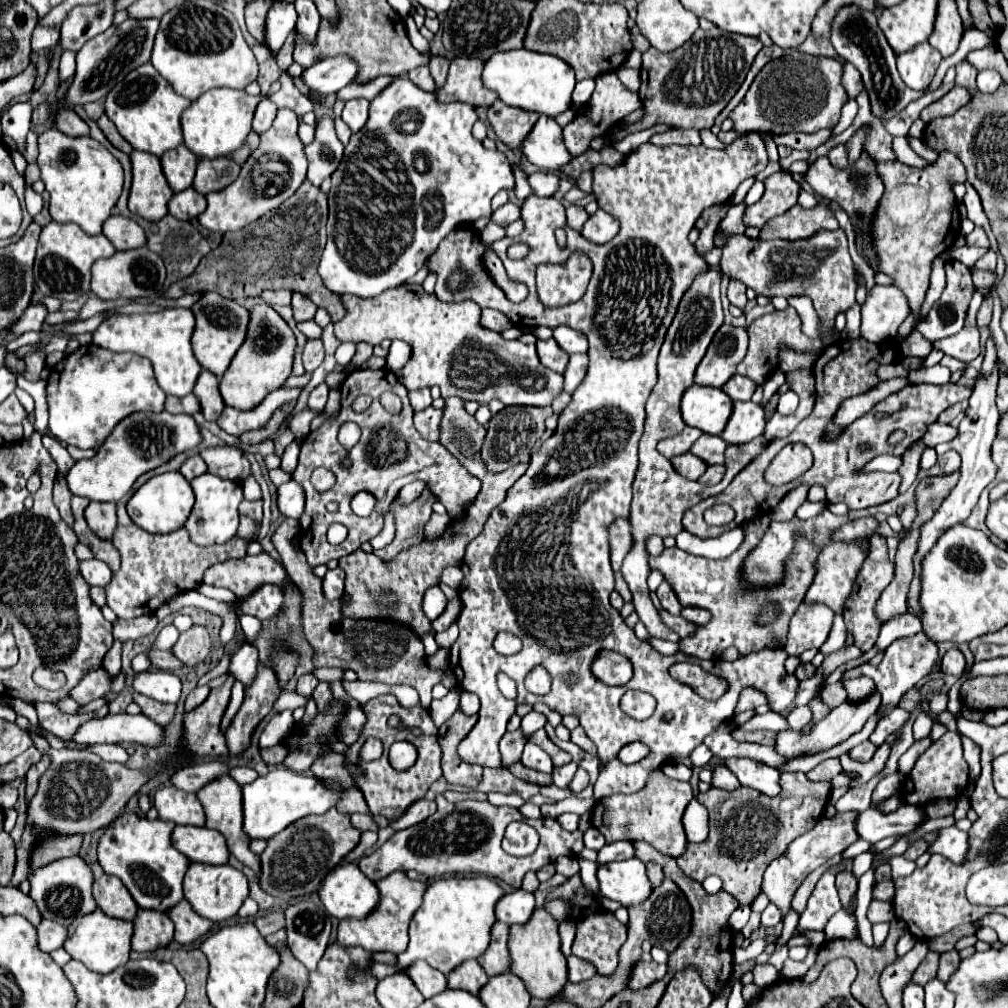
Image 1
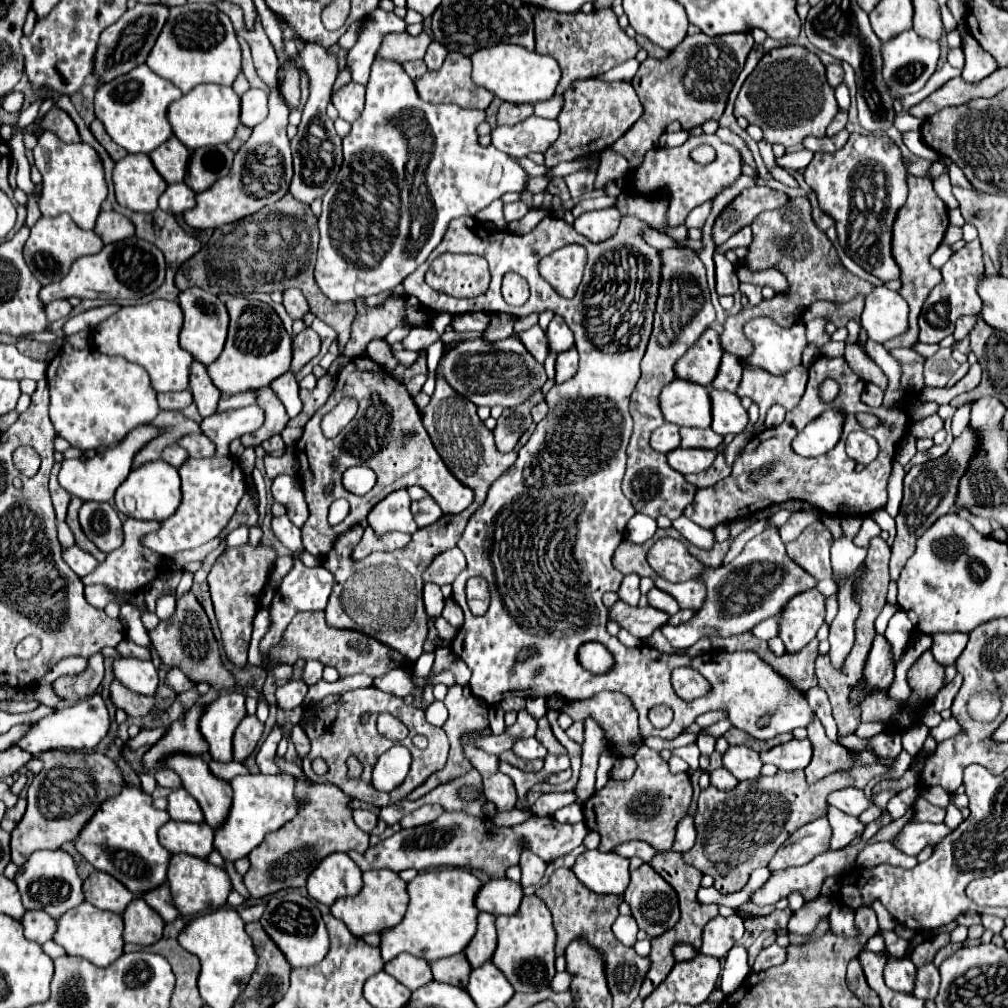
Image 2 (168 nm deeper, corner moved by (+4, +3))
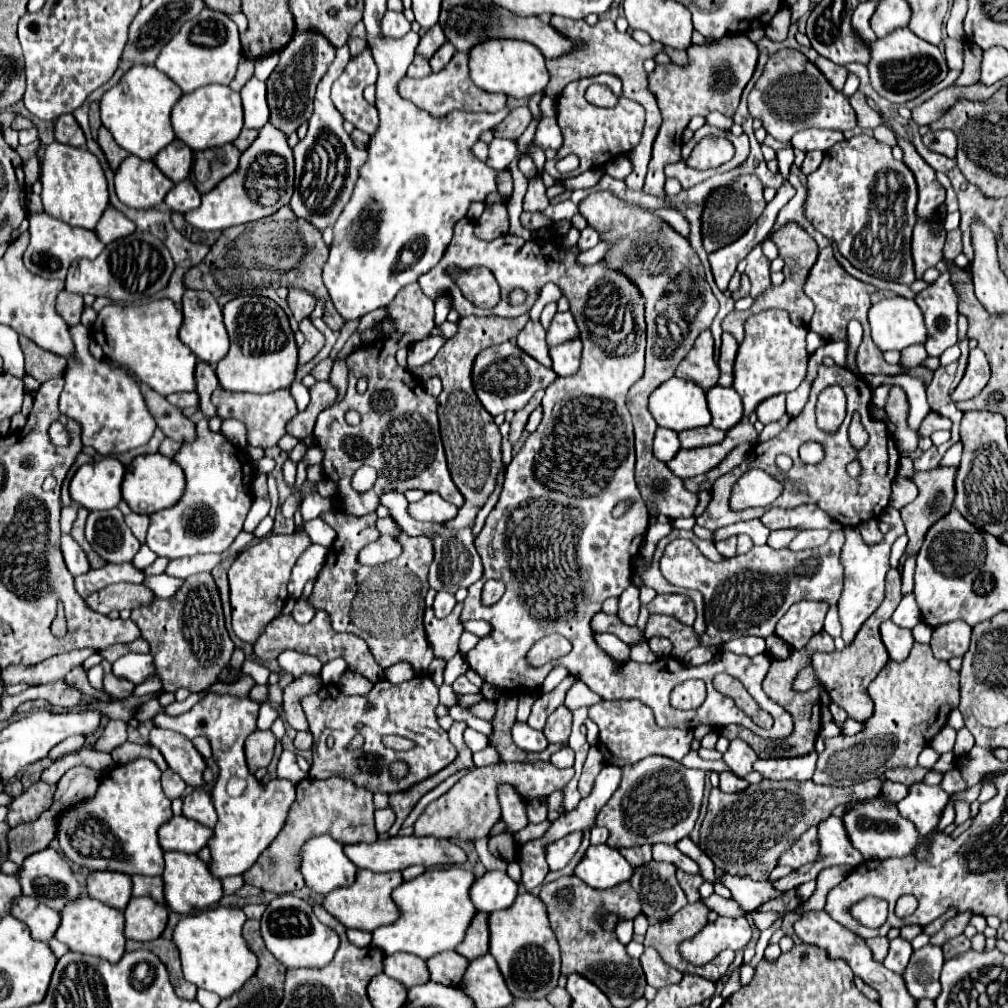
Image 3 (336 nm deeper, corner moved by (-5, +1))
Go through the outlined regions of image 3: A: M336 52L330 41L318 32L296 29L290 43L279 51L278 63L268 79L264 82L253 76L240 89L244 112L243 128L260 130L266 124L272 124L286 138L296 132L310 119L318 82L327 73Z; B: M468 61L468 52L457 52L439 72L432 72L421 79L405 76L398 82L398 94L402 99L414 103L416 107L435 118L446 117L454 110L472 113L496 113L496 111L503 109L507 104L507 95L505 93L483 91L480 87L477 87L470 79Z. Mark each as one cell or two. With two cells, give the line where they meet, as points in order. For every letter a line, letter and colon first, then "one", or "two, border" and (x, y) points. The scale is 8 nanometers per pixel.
A: two, border (265, 81), (266, 102), (269, 123)
B: one

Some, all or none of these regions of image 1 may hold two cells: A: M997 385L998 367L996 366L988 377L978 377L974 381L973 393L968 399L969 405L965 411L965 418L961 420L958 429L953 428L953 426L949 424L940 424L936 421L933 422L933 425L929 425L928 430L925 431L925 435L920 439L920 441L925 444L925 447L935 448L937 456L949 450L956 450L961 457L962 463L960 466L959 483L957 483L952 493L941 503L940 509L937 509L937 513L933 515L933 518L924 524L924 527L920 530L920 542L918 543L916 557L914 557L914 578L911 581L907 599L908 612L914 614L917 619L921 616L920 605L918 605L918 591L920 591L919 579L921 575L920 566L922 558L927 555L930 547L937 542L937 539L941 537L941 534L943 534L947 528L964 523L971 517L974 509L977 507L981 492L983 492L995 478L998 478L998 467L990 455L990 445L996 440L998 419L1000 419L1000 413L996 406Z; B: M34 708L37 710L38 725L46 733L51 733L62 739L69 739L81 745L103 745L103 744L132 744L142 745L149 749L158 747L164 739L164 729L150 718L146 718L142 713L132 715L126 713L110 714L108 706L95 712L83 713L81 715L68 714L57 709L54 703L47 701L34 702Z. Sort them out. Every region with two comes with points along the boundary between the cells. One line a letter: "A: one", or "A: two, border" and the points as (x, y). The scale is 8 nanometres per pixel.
A: two, border (958, 429), (951, 439), (944, 442), (940, 441), (933, 447)
B: two, border (108, 713), (94, 715), (81, 722), (73, 731), (72, 739)

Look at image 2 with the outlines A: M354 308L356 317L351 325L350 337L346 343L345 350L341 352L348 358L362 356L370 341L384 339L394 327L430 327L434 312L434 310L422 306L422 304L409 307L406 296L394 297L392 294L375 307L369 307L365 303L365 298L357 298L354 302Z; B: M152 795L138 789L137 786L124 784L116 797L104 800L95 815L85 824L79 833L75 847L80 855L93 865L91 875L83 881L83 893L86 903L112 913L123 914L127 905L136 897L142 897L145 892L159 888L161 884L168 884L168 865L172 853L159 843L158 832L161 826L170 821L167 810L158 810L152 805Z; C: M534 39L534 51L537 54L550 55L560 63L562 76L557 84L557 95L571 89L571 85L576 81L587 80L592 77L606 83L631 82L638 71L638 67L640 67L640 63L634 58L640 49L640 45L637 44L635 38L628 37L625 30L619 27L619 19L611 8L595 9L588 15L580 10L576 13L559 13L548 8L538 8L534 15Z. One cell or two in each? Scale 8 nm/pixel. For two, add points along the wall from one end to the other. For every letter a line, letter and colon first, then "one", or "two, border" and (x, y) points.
A: one
B: two, border (94, 870), (98, 869), (114, 876), (134, 897)
C: two, border (633, 58), (628, 58), (595, 77)

